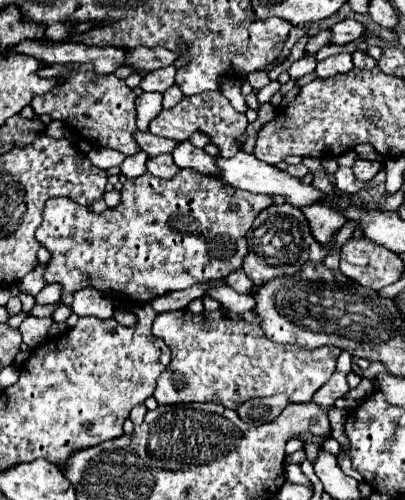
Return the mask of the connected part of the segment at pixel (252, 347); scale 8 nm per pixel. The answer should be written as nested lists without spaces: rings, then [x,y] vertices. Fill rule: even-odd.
[[[182,311],[160,313],[152,333],[170,347],[172,361],[158,377],[154,397],[160,405],[214,401],[238,409],[244,401],[274,393],[288,393],[292,403],[306,403],[332,377],[340,349],[282,345],[270,341],[254,311],[238,315],[232,311],[204,311],[200,315]]]

